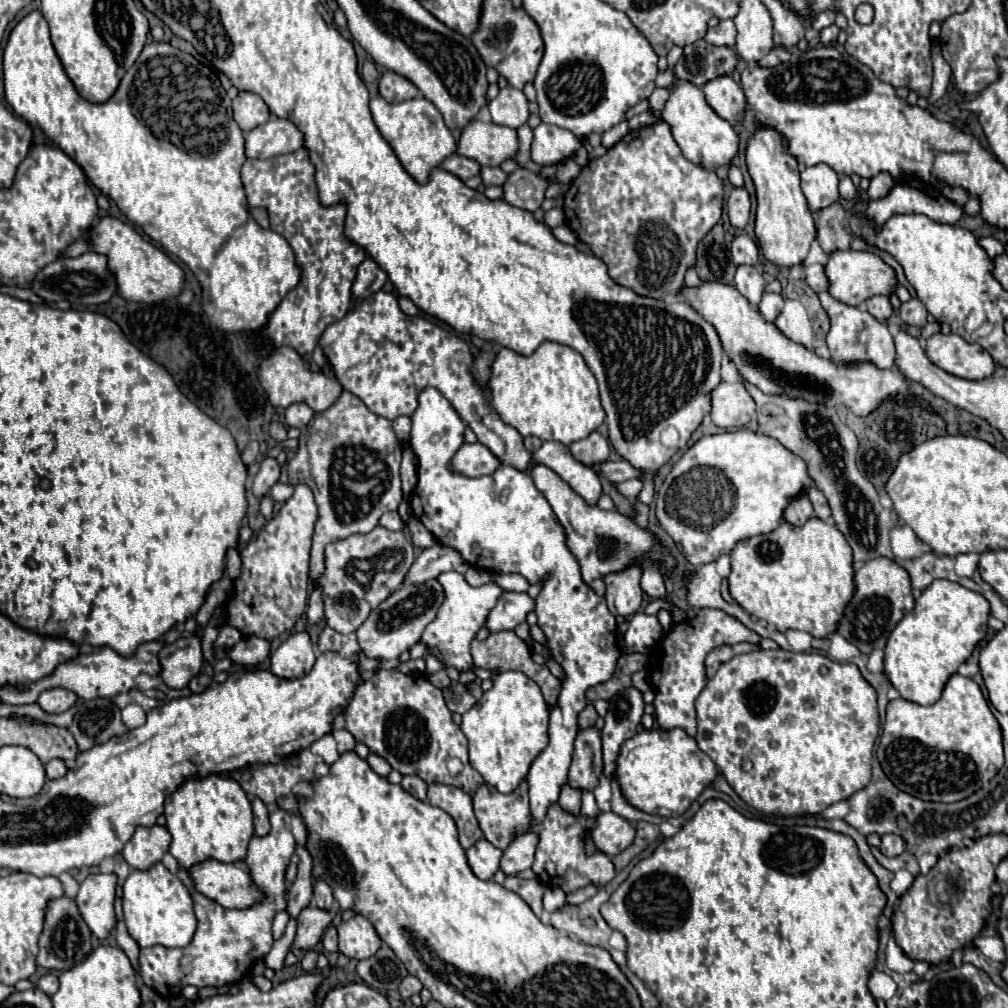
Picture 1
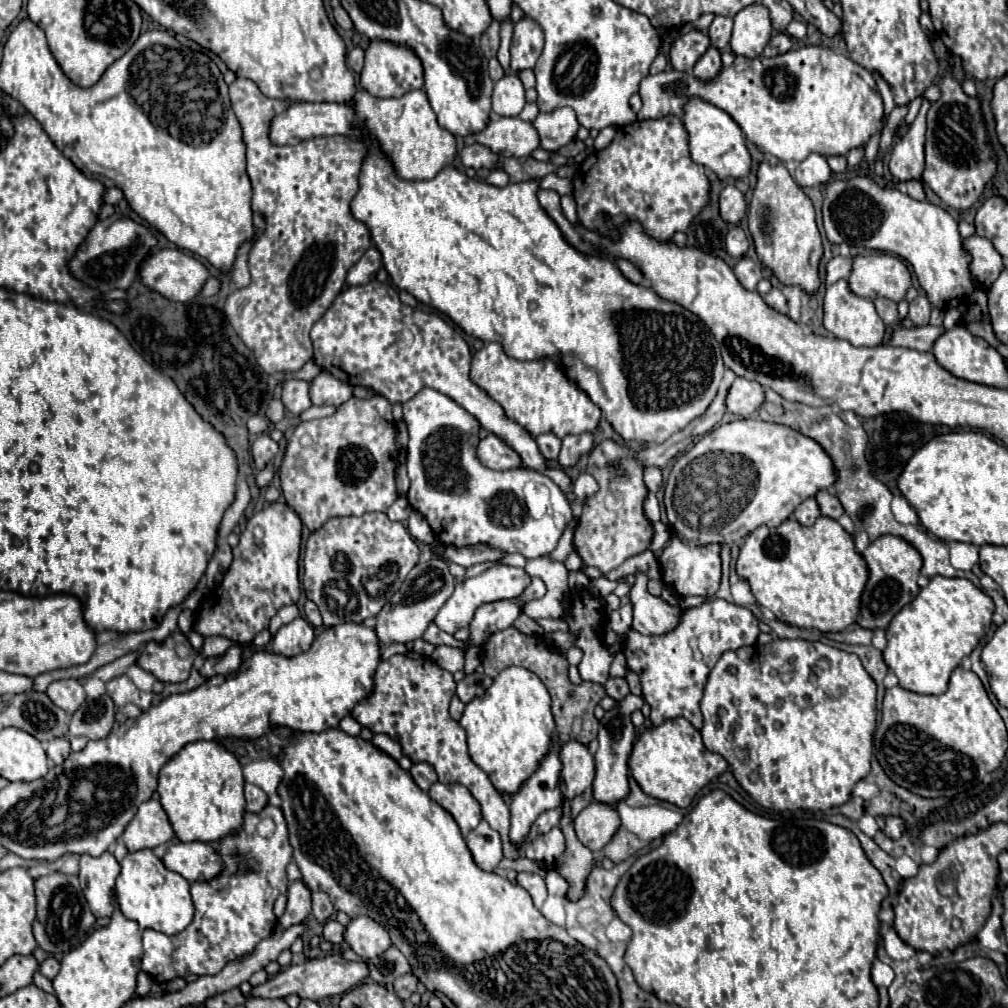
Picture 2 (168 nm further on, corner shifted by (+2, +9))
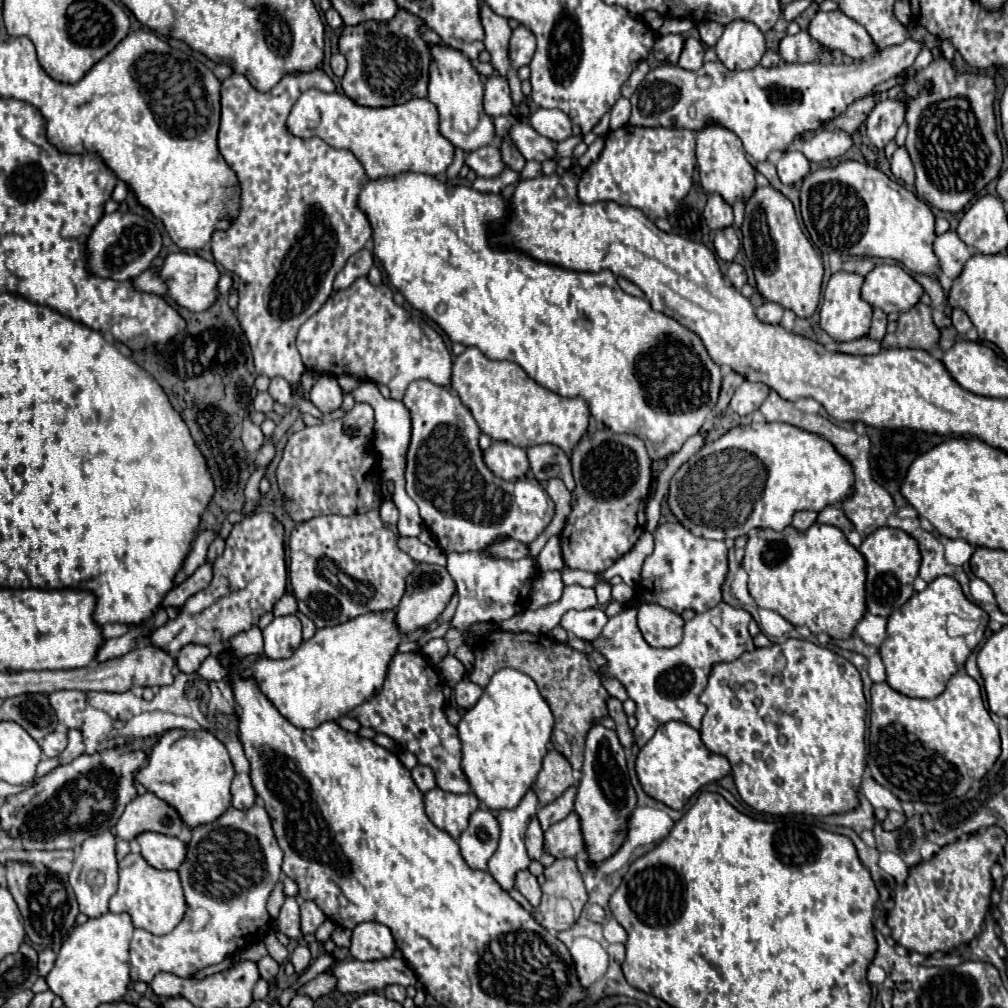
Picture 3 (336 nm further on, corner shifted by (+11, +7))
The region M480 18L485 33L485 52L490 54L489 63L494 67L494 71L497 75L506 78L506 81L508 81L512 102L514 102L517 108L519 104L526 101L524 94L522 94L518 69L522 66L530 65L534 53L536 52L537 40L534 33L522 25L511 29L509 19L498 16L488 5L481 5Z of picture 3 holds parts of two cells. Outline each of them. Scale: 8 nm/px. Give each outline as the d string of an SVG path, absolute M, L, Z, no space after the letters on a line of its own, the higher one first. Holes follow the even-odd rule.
M483 4L480 7L480 18L485 33L485 52L490 54L489 63L497 75L508 81L512 102L517 108L526 99L522 94L518 69L513 68L509 58L509 43L513 32L509 19L498 16L488 5Z
M522 25L513 29L509 43L509 58L513 68L530 65L537 48L534 33Z

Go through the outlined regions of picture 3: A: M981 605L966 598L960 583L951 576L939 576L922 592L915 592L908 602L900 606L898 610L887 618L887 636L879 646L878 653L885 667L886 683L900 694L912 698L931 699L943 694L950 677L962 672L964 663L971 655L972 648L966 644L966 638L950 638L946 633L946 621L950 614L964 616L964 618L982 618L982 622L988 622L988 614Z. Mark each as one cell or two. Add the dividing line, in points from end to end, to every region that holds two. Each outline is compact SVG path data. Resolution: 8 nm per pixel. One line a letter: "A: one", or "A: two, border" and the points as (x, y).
A: one

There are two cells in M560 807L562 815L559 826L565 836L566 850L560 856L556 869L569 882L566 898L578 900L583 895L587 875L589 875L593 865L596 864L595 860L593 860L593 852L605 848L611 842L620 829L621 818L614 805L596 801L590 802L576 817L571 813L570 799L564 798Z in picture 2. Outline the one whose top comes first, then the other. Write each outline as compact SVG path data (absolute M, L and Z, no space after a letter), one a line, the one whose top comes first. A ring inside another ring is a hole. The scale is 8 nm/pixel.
M564 798L560 807L562 815L559 826L565 836L566 850L560 856L556 869L569 882L566 898L578 900L583 895L587 875L596 862L593 860L593 852L577 838L573 827L574 816L571 813L570 799Z
M590 802L573 819L578 840L591 852L601 850L611 842L621 826L621 818L614 805Z

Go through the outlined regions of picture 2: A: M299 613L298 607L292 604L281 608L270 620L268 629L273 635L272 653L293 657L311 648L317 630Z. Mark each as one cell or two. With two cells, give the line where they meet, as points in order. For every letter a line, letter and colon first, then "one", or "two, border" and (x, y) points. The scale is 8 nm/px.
A: two, border (299, 617), (297, 616), (285, 623), (273, 635)

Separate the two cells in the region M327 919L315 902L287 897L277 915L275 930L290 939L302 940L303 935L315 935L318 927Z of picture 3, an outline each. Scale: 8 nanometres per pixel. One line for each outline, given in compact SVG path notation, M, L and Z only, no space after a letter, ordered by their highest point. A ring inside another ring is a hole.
M287 897L284 905L277 915L277 925L275 930L286 935L290 939L302 940L301 935L301 912L300 898Z
M299 901L301 912L301 935L315 935L318 927L327 919L323 910L316 906L315 902Z

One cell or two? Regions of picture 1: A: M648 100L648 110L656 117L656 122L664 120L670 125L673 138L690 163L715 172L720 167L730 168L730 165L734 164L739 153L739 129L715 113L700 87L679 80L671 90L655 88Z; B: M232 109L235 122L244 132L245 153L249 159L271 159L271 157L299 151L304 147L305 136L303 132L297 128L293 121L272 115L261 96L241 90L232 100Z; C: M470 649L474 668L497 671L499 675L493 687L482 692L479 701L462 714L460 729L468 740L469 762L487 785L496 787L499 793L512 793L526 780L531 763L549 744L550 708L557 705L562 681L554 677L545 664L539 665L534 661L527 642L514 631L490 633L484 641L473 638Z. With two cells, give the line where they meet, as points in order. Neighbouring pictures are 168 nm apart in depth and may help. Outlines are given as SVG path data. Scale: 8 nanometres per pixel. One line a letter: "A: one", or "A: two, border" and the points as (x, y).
A: two, border (671, 90), (661, 112), (662, 119)
B: two, border (272, 115), (265, 122), (256, 125), (244, 133)
C: two, border (499, 674), (510, 669), (520, 670), (538, 686), (544, 701), (550, 707)

